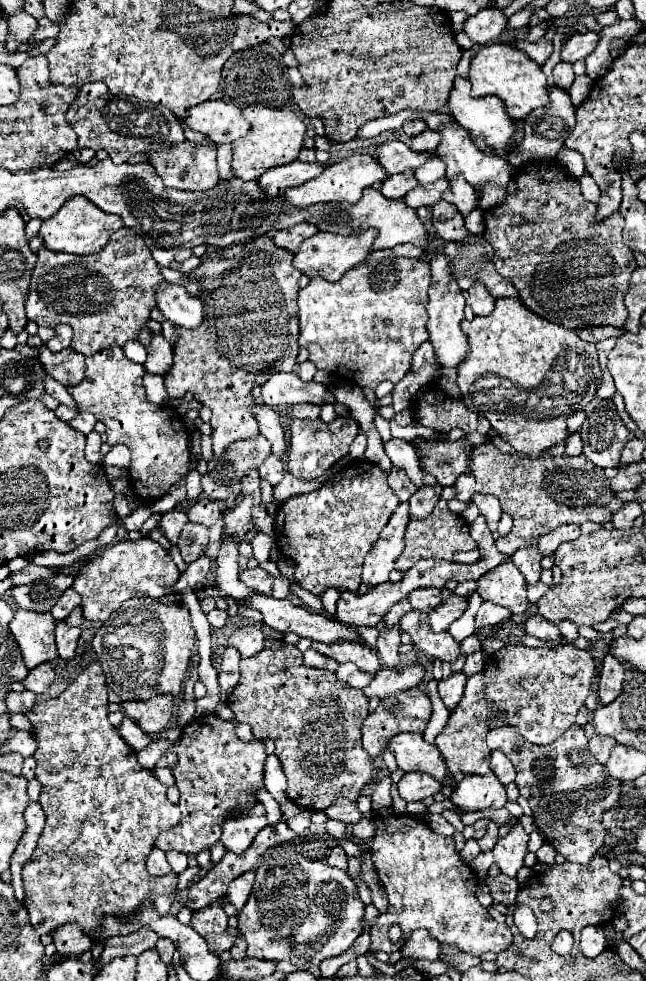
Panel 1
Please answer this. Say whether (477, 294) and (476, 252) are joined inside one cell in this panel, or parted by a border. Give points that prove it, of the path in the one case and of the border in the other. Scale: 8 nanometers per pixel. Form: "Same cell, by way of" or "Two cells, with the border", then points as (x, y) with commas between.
Two cells, with the border (465, 292), (475, 282), (479, 281), (482, 282), (482, 285), (486, 286), (486, 289), (496, 299)

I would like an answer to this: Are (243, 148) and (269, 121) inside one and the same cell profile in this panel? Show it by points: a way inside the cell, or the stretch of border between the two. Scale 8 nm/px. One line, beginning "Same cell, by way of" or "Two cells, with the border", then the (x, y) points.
Same cell, by way of (254, 148)

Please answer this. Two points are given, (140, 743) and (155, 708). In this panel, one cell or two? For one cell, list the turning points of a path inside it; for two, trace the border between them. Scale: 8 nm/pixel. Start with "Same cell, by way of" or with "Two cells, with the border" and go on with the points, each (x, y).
Two cells, with the border (125, 716), (131, 718), (145, 734), (150, 735)

